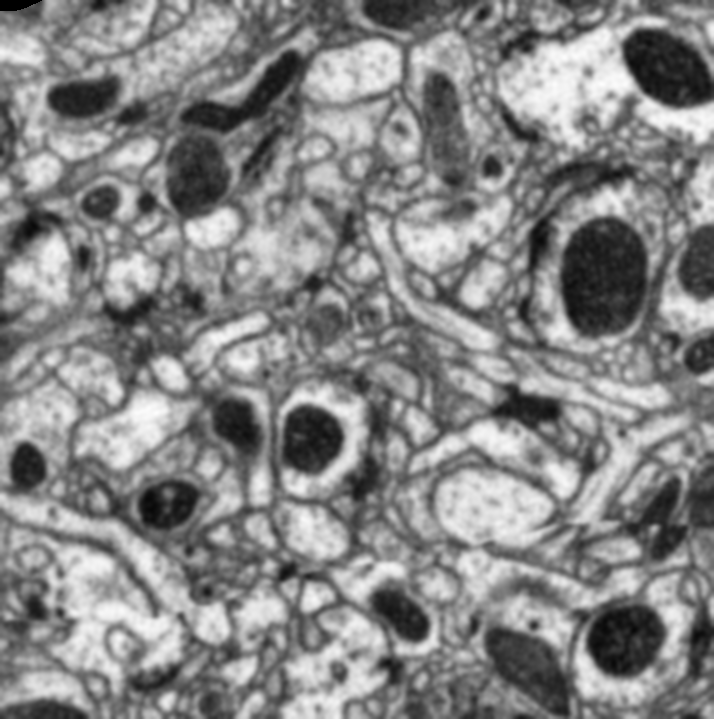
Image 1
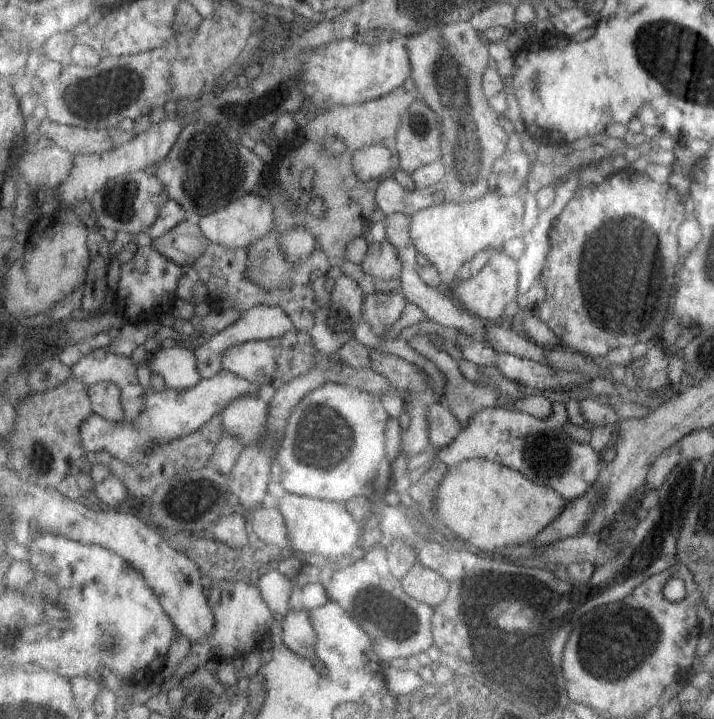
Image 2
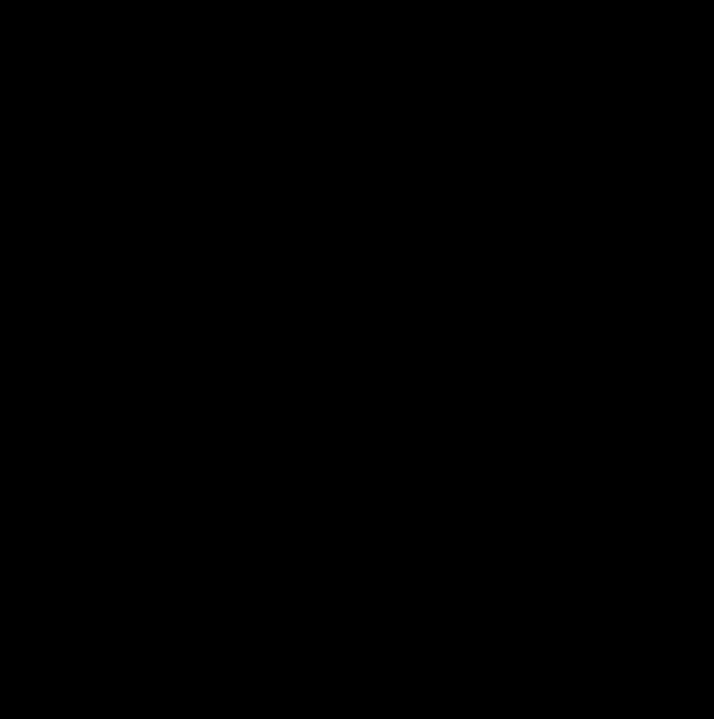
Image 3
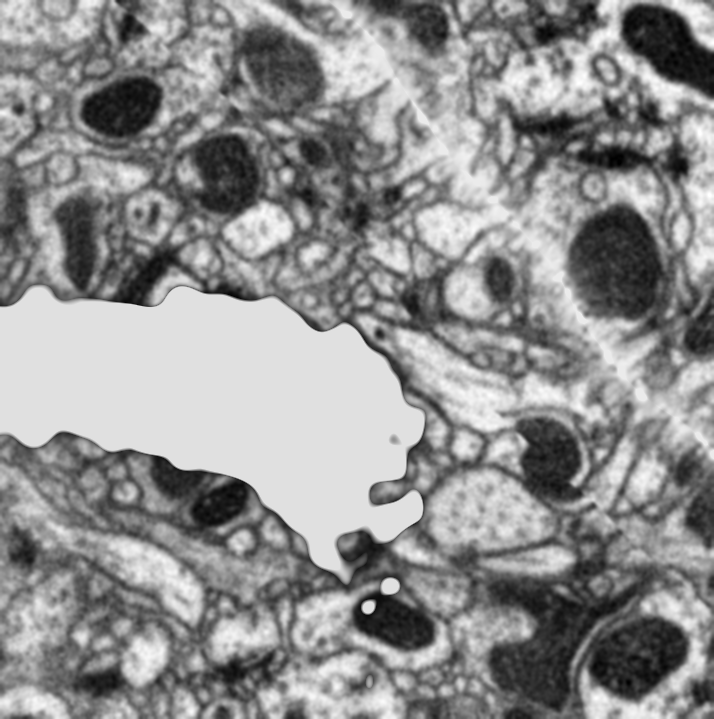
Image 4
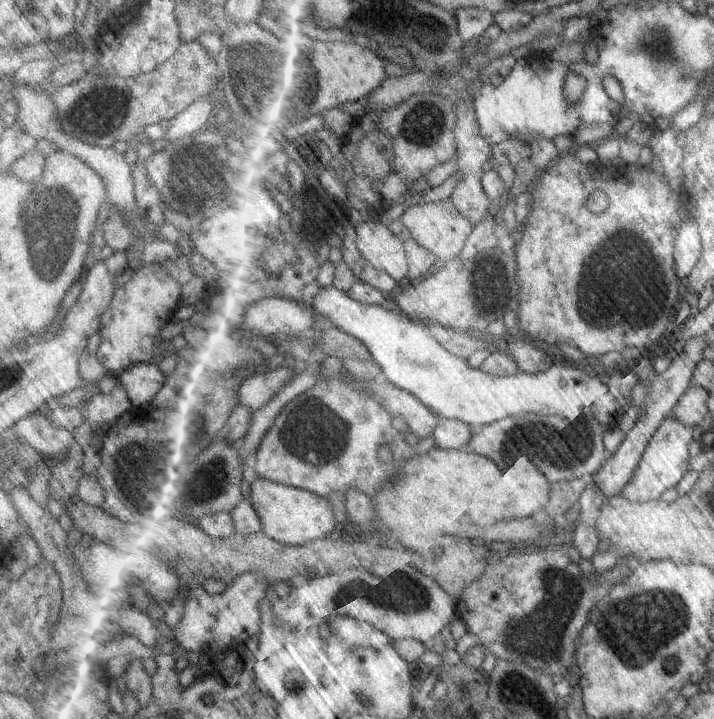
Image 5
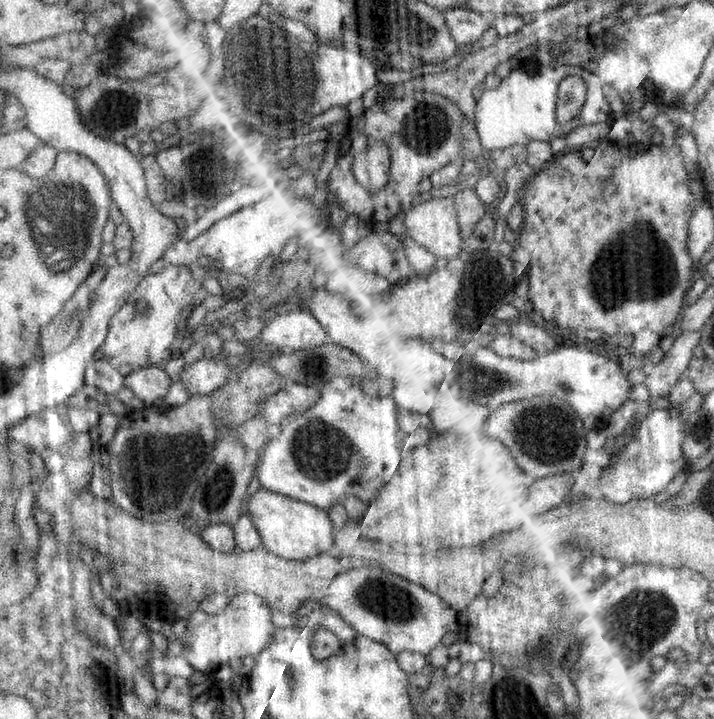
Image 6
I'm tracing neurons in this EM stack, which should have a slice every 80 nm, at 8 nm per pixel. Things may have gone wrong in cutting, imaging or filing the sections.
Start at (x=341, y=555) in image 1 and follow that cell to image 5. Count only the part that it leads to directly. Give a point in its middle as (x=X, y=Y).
(x=294, y=516)

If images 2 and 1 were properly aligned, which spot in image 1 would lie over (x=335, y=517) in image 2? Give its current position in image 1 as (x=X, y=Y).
(x=322, y=518)

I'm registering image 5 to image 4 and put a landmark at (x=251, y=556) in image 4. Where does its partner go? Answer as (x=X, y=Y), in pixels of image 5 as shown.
(x=230, y=544)

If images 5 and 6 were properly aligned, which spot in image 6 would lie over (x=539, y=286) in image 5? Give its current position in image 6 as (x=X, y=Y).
(x=549, y=266)

